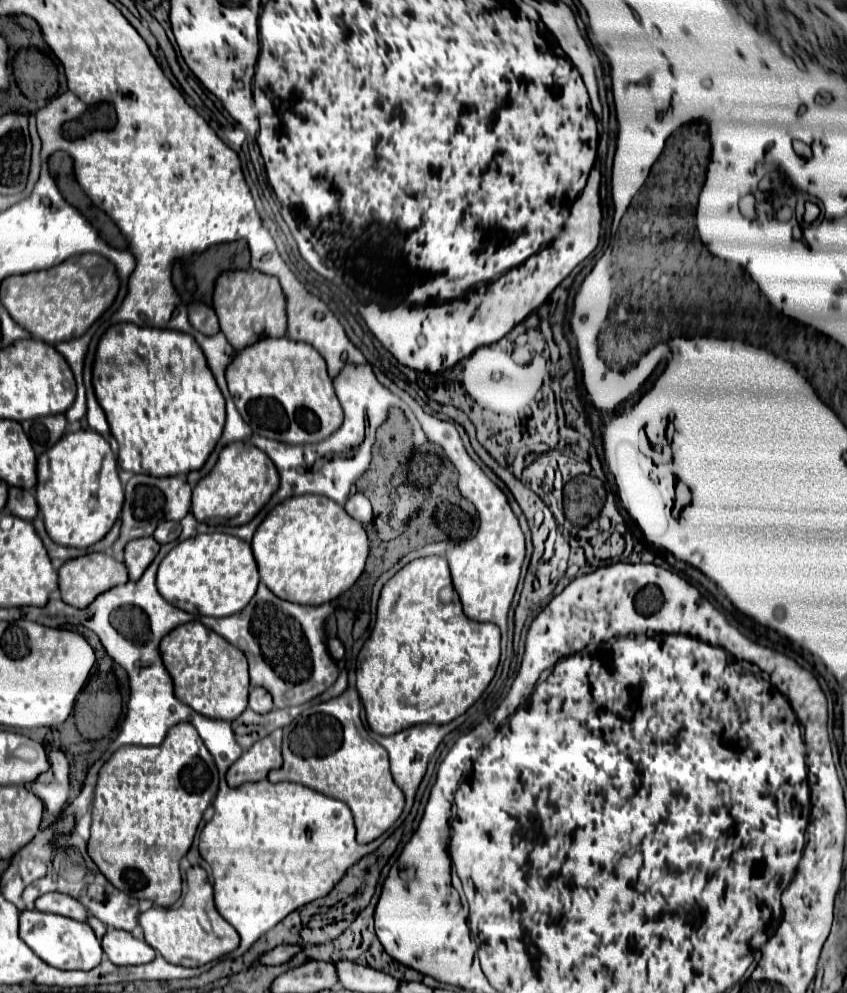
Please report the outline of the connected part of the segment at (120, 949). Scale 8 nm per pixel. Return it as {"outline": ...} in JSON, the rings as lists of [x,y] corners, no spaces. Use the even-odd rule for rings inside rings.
{"outline":[[[114,928],[108,930],[102,938],[102,948],[108,960],[112,960],[116,966],[140,966],[156,958],[156,952],[144,940],[138,940],[130,932]]]}

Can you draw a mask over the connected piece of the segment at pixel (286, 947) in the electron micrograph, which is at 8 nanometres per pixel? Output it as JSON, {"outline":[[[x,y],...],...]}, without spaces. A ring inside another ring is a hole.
{"outline":[[[282,944],[282,946],[276,946],[274,950],[266,952],[262,958],[260,958],[260,964],[284,964],[288,962],[292,956],[296,956],[298,952],[302,950],[302,946],[296,946],[296,944]]]}

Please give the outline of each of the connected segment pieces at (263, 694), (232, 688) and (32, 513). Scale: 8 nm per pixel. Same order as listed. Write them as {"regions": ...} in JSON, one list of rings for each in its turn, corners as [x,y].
{"regions":[[[[252,688],[250,690],[250,708],[256,710],[258,714],[270,712],[274,706],[272,706],[272,696],[268,694],[268,690],[264,690],[264,688]]],[[[194,620],[172,630],[160,644],[166,670],[174,680],[174,690],[184,704],[208,718],[234,720],[248,706],[248,662],[244,654],[222,636]]],[[[10,488],[8,494],[8,510],[18,516],[18,518],[26,518],[26,520],[34,520],[38,514],[38,504],[36,498],[30,490],[20,490],[20,488]]]]}

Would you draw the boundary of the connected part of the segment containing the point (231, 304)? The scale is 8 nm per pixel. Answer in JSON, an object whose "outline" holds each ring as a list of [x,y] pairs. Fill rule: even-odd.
{"outline":[[[238,270],[224,272],[216,280],[214,288],[214,310],[220,320],[220,328],[226,334],[228,342],[236,350],[258,342],[260,338],[282,338],[286,336],[286,296],[280,288],[280,282],[272,276],[260,274],[258,270]]]}

